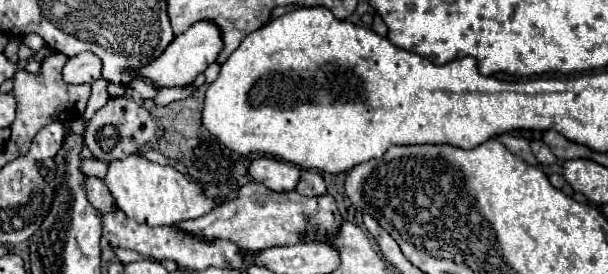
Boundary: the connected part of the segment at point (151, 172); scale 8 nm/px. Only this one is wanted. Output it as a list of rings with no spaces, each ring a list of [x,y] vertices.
[[[132,155],[126,157],[124,161],[112,161],[104,183],[108,185],[120,211],[124,211],[130,219],[150,227],[162,227],[186,219],[198,219],[218,207],[218,203],[212,197],[206,197],[202,181],[188,179],[174,167],[152,163],[142,155]]]

